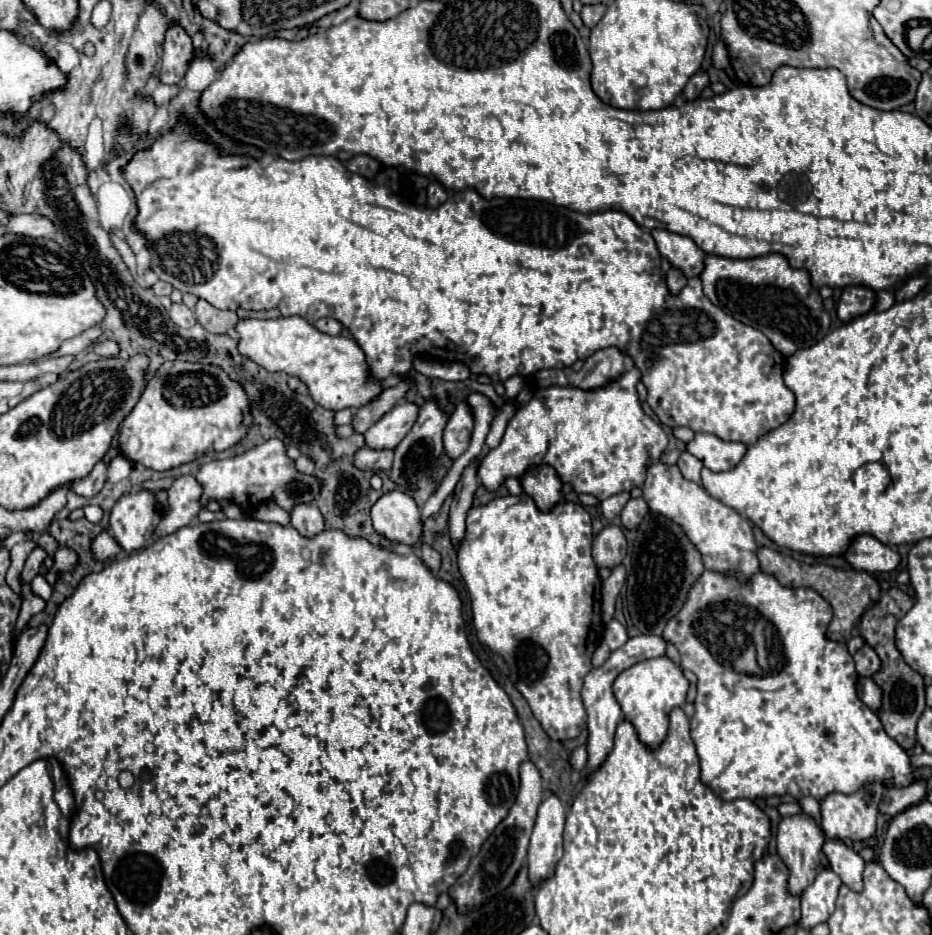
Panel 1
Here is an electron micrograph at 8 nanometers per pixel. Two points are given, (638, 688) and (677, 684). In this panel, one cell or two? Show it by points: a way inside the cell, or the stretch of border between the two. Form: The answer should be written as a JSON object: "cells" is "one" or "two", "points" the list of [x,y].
{"cells":"one","points":[[656,687]]}

